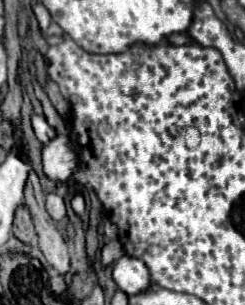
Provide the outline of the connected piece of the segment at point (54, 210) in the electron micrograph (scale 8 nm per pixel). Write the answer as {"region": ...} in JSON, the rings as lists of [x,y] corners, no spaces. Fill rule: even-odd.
{"region":[[[47,194],[47,198],[45,198],[45,208],[47,208],[47,212],[49,212],[49,216],[51,216],[53,220],[65,218],[65,202],[63,202],[61,196],[57,196],[57,194]]]}

